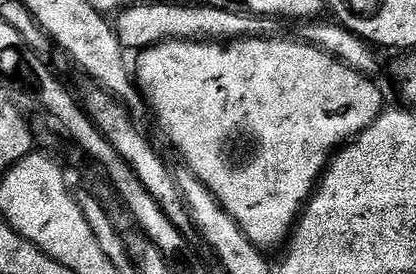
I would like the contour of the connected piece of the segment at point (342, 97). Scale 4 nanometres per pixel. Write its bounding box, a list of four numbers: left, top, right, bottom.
[134,36,386,248]

